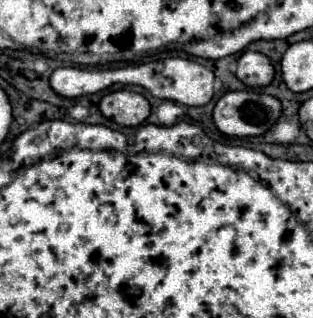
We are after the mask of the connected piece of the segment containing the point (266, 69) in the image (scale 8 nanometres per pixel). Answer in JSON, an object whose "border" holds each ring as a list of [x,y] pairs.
{"border":[[[246,51],[238,59],[236,77],[248,87],[266,87],[274,79],[274,67],[268,57],[256,51]]]}

